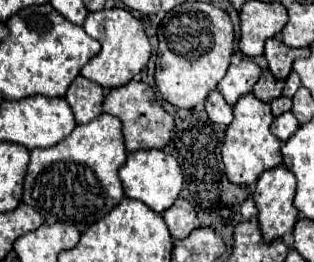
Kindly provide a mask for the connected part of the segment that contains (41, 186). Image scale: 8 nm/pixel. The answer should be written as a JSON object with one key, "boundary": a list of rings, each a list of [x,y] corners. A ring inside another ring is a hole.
{"boundary":[[[101,114],[89,124],[79,124],[71,136],[59,144],[31,150],[23,202],[39,210],[47,224],[71,224],[81,232],[107,216],[125,196],[119,180],[119,168],[127,160],[121,128],[123,124],[119,118]]]}

